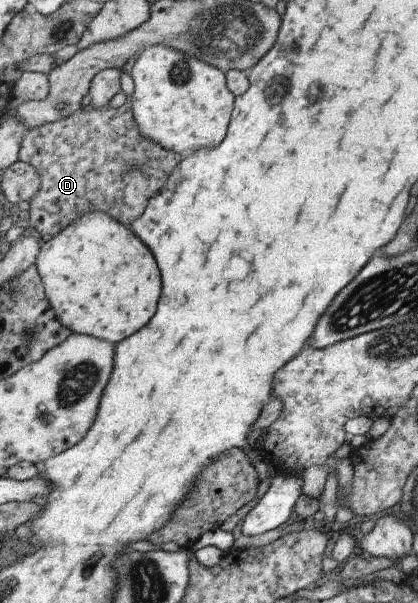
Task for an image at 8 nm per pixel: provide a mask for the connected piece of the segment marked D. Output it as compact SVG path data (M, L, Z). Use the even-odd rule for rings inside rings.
M128 98L122 105L116 108L111 109L108 105L99 108L91 108L89 111L78 108L74 114L68 115L66 118L31 127L22 136L17 156L18 160L21 162L30 164L39 175L39 190L29 199L29 210L25 215L27 215L29 225L40 233L42 237L54 237L57 233L60 233L61 229L64 229L69 223L72 223L74 218L78 218L82 214L88 212L102 212L108 214L108 217L120 222L122 225L128 226L133 219L136 219L136 217L144 211L148 199L158 192L160 188L164 187L164 183L170 181L172 169L180 161L178 154L162 150L159 146L156 146L139 136L136 124L133 123L132 119L131 98Z

